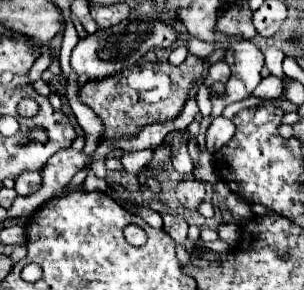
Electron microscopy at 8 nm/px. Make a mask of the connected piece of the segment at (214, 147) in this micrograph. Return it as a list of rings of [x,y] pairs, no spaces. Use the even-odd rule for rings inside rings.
[[[216,117],[206,133],[208,151],[210,153],[220,151],[220,147],[224,147],[232,139],[232,135],[234,135],[234,123],[226,117]]]

